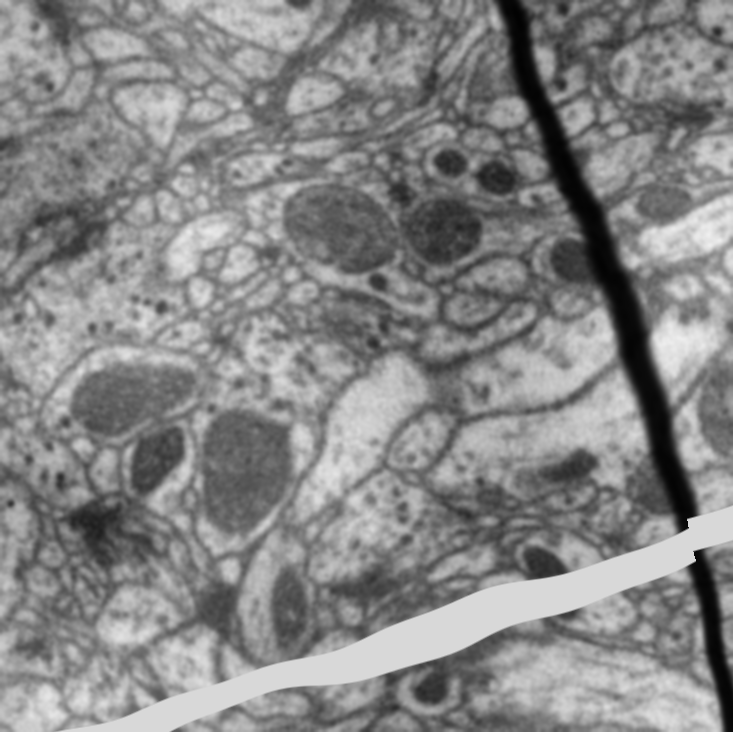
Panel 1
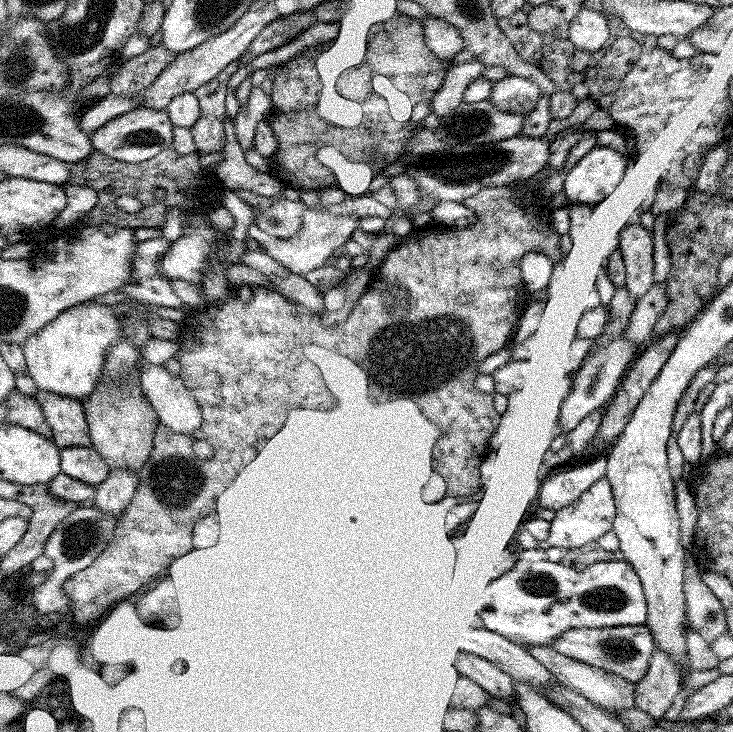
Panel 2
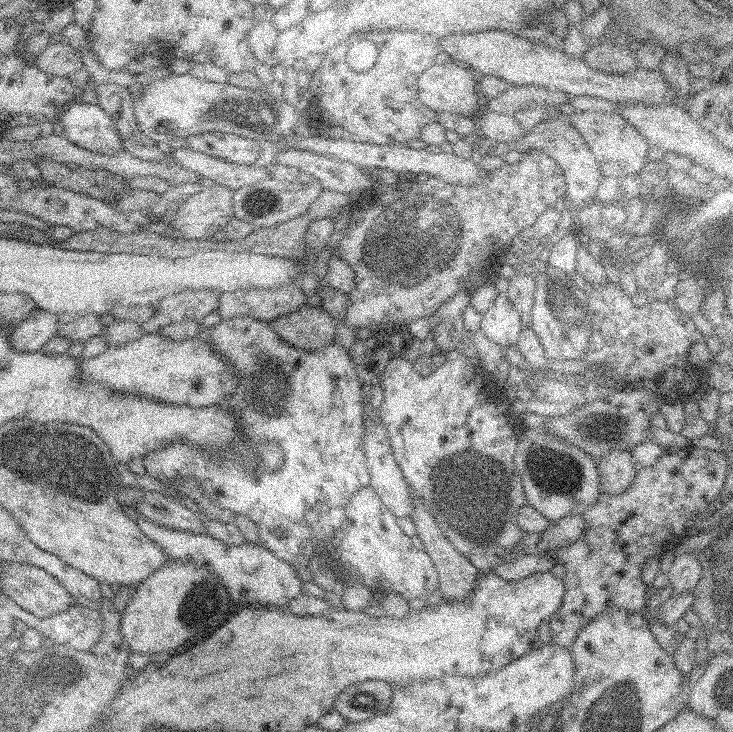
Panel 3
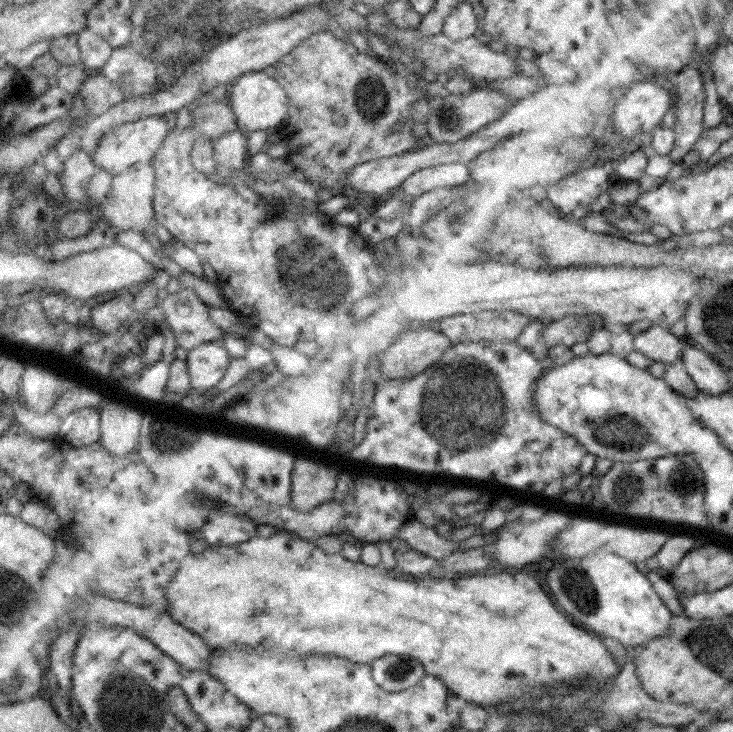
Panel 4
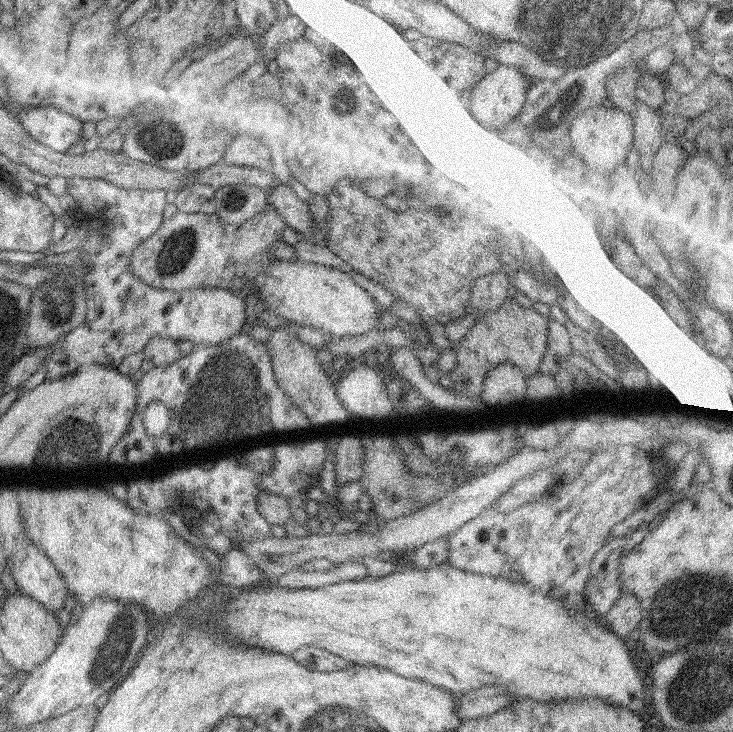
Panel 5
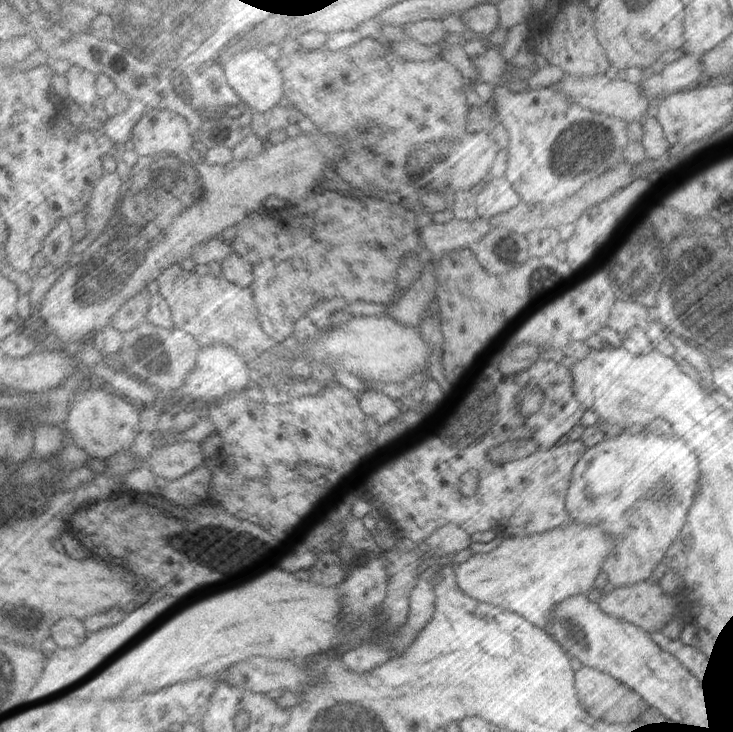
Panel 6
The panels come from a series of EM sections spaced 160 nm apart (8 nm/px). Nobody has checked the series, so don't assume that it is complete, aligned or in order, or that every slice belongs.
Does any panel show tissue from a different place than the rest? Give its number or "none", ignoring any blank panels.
2

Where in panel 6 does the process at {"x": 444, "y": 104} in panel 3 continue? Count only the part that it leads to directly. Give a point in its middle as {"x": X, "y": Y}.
{"x": 256, "y": 78}

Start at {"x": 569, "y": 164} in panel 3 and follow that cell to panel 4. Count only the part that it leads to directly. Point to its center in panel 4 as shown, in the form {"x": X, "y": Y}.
{"x": 131, "y": 203}

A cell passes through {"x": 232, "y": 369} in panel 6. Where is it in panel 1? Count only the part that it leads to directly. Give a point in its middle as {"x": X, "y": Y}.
{"x": 243, "y": 262}

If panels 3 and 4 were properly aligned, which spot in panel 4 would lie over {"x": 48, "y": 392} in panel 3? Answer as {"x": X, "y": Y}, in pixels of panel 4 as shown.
{"x": 662, "y": 411}

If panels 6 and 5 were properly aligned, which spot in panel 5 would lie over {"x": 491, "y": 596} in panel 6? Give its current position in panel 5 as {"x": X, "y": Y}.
{"x": 191, "y": 595}

